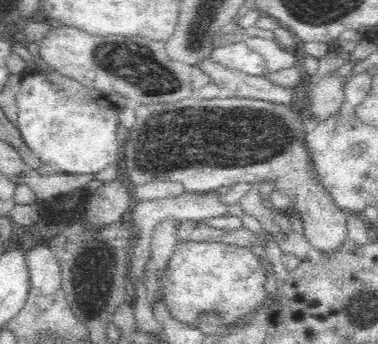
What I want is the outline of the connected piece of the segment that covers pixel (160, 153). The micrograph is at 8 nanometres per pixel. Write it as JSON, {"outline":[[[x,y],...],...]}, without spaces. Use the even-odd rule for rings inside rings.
{"outline":[[[189,97],[173,105],[147,105],[135,107],[137,121],[131,129],[131,137],[123,143],[121,157],[125,159],[127,167],[127,181],[133,185],[143,185],[147,181],[169,181],[181,183],[185,193],[217,193],[223,185],[237,185],[237,183],[263,183],[267,179],[275,179],[275,187],[279,193],[287,193],[291,201],[291,209],[301,213],[305,223],[305,239],[311,243],[311,249],[319,253],[333,253],[341,249],[347,241],[347,211],[339,209],[333,197],[323,189],[317,181],[315,171],[311,169],[311,155],[307,153],[307,143],[303,141],[305,133],[301,131],[301,123],[307,115],[297,115],[291,107],[267,103],[267,101],[253,101],[243,97]]]}

